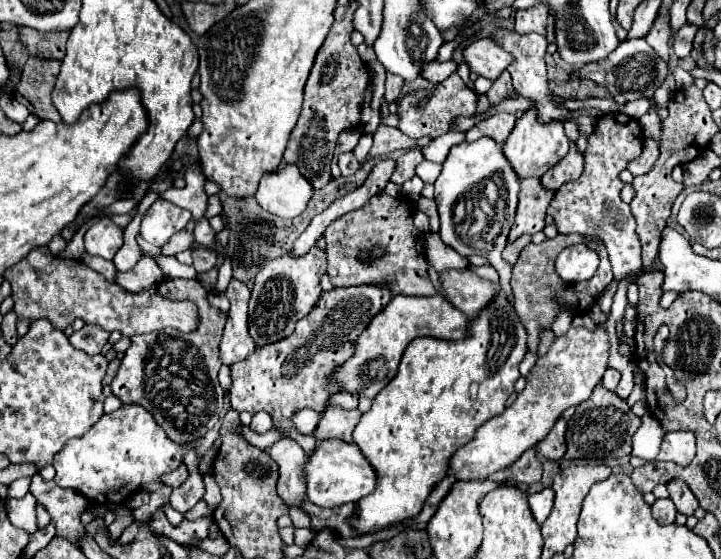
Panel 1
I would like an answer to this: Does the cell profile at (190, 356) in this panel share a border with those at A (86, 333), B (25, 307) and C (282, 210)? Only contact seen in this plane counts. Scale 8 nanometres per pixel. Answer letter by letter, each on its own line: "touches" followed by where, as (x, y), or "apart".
A: apart
B: touches (171, 327)
C: apart

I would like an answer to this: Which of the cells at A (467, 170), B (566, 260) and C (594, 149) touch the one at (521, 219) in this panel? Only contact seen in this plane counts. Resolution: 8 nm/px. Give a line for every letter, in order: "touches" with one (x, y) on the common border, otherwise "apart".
A: touches (515, 211)
B: apart
C: touches (549, 203)

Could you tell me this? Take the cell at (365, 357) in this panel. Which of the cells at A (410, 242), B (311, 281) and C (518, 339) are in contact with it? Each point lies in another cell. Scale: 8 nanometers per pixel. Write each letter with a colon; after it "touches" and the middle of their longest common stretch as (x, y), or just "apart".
A: touches (413, 295)
B: apart
C: touches (414, 339)

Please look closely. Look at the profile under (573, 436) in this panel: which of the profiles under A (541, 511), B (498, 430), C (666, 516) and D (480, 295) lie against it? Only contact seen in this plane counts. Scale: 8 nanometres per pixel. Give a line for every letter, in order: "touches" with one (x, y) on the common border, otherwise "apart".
A: apart
B: touches (589, 397)
C: apart
D: apart

